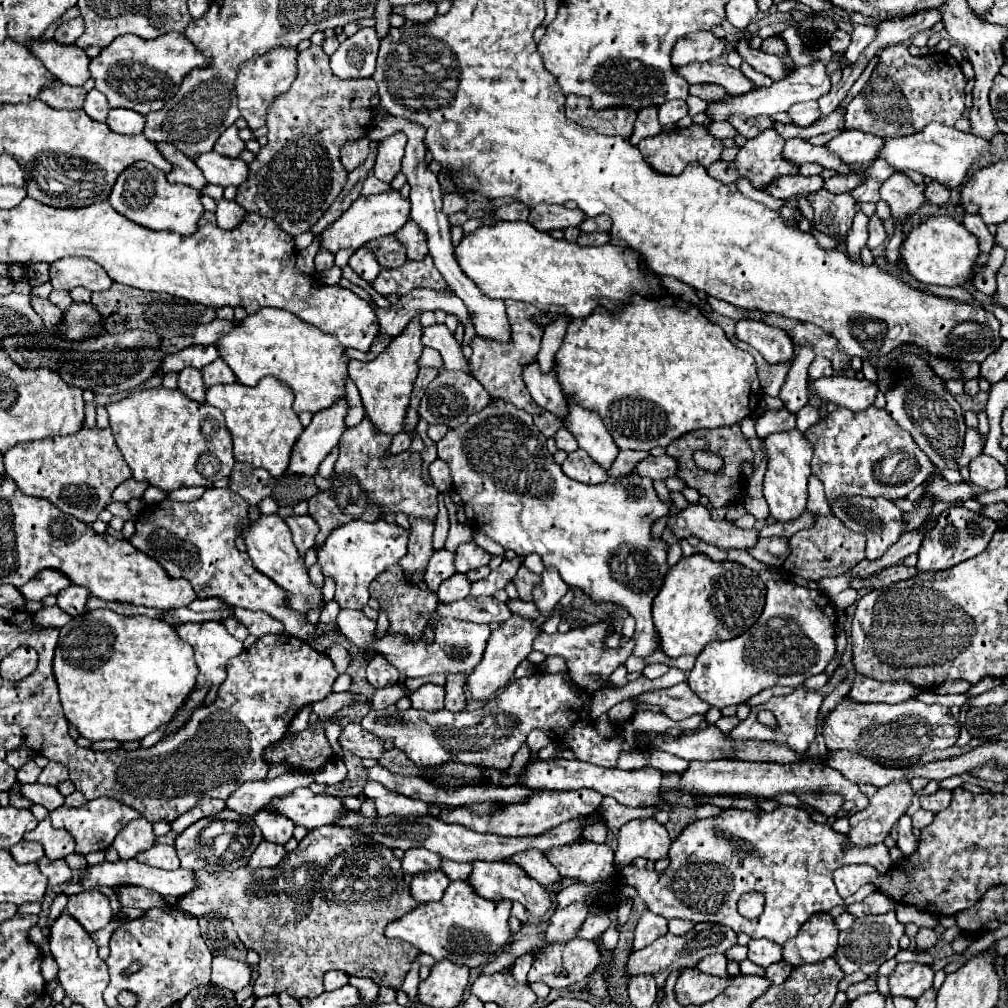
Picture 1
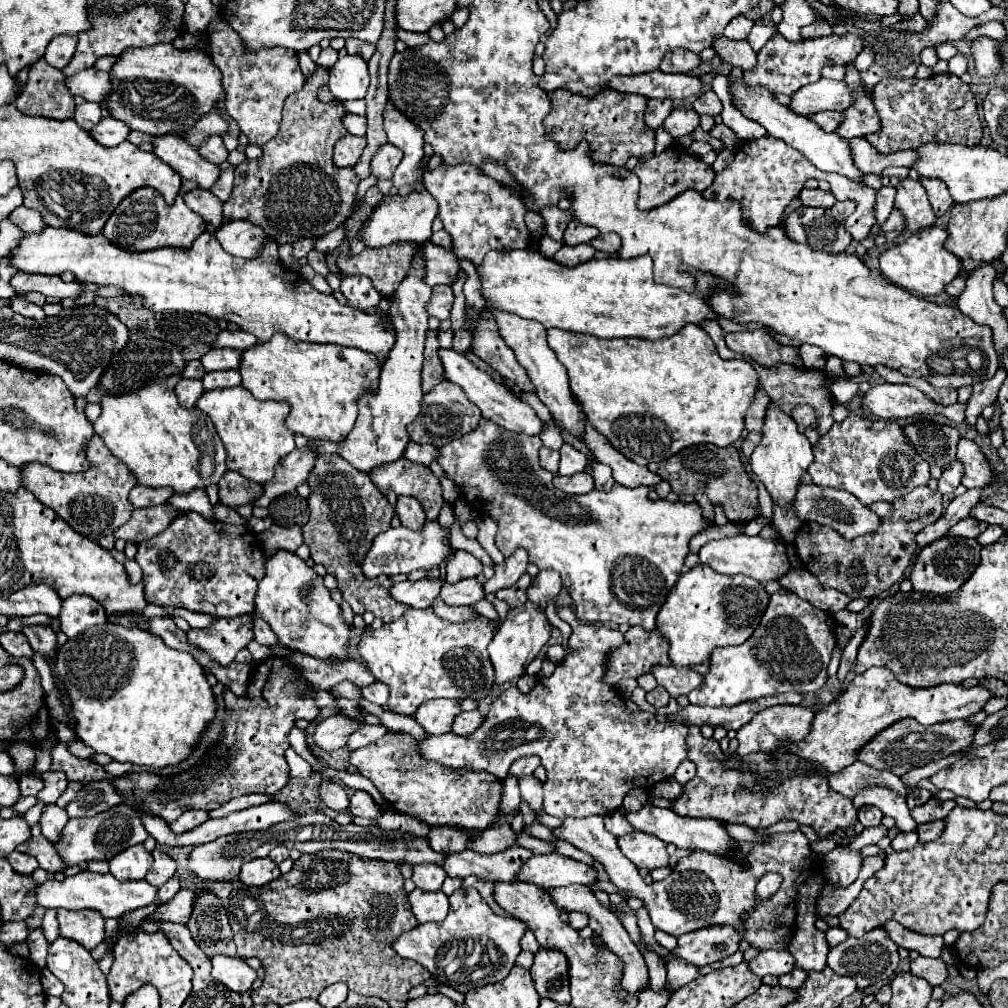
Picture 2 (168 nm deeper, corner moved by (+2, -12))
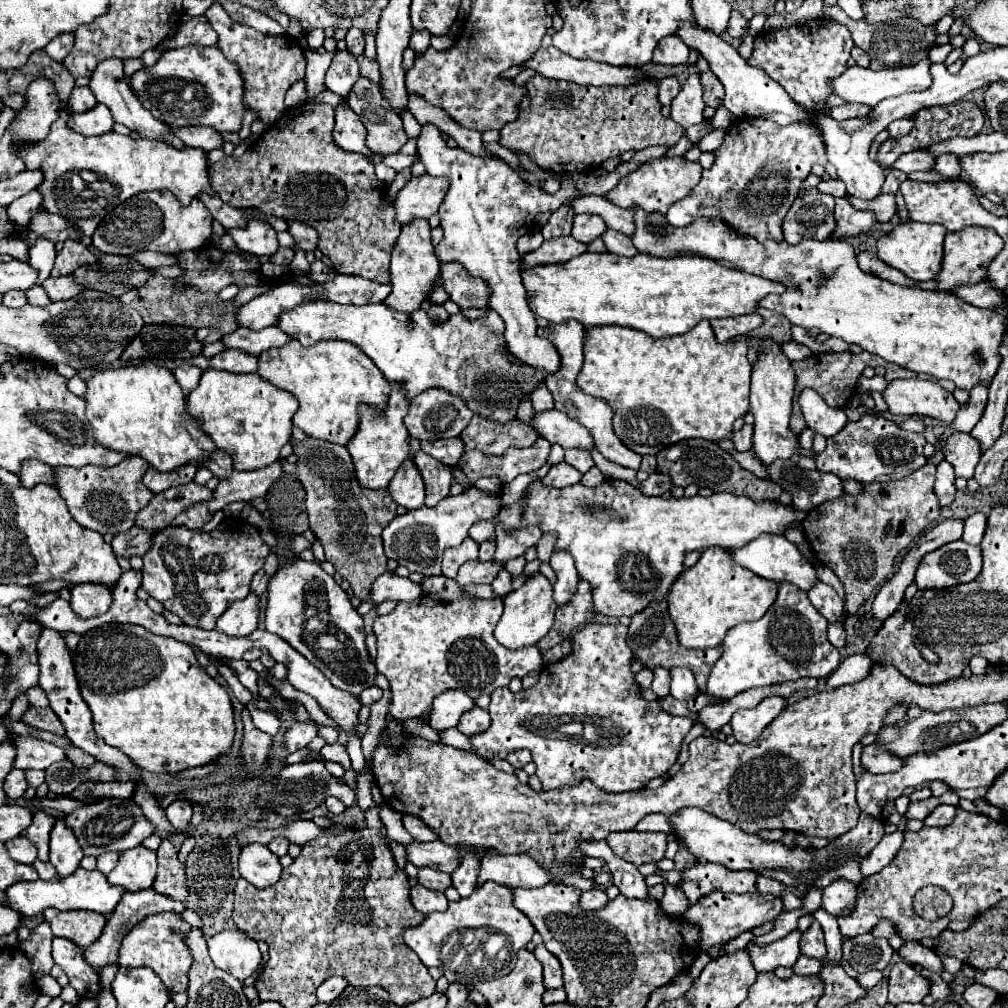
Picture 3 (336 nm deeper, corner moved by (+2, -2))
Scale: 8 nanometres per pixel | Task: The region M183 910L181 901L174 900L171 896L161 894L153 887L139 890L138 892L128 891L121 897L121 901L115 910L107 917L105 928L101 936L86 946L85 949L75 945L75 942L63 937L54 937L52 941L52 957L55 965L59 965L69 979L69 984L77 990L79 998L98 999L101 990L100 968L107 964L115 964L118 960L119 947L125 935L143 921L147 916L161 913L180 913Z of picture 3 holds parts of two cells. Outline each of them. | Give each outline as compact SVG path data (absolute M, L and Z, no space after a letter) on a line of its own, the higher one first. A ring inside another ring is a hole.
M153 887L149 889L139 890L138 892L128 891L121 897L121 901L115 907L115 910L107 917L105 928L101 936L86 946L83 952L83 956L88 963L91 964L95 969L100 969L107 964L115 964L118 960L119 947L125 935L132 930L133 926L136 926L138 922L143 921L147 916L152 914L161 913L180 913L183 910L183 904L181 901L174 900L171 896L161 894Z
M54 937L52 957L77 990L79 998L98 999L101 990L100 969L95 969L83 956L84 949L63 937Z

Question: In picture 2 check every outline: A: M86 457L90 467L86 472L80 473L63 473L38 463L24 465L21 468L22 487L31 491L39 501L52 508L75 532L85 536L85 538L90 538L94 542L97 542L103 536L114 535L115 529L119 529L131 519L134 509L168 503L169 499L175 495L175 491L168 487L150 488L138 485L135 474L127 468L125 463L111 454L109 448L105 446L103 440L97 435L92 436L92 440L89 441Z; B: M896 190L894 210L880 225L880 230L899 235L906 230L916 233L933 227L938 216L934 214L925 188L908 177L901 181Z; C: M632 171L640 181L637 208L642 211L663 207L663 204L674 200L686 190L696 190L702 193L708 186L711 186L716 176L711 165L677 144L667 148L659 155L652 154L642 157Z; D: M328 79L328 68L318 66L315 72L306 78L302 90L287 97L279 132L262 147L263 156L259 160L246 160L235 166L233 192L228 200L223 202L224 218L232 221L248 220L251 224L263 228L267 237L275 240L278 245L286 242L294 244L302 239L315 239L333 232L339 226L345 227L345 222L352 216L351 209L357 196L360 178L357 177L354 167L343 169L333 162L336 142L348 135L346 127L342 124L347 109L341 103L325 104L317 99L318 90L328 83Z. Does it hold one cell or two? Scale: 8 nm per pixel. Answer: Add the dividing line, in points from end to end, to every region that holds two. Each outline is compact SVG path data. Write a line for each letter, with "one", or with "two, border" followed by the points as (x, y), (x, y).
A: two, border (137, 485), (128, 493), (128, 499), (134, 508)
B: two, border (894, 208), (896, 207), (903, 214), (906, 229)
C: one
D: one

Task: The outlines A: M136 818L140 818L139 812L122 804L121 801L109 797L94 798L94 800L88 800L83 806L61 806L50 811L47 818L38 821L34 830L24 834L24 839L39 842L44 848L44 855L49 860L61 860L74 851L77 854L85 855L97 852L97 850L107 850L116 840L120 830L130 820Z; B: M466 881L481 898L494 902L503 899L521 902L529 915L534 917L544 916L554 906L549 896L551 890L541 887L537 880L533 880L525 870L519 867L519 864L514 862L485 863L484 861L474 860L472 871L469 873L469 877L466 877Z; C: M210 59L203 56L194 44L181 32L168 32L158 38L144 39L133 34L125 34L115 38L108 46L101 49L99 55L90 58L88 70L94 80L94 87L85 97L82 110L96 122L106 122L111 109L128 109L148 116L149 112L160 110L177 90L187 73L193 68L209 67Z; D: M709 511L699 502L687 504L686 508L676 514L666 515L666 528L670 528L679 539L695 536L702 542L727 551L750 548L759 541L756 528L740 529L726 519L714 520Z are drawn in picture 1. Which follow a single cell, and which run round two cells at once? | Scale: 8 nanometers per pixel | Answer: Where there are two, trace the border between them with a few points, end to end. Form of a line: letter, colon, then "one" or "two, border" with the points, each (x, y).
A: two, border (49, 817), (54, 827), (63, 827), (69, 832), (73, 838), (74, 850)
B: one
C: two, border (94, 86), (105, 96), (111, 108)
D: one

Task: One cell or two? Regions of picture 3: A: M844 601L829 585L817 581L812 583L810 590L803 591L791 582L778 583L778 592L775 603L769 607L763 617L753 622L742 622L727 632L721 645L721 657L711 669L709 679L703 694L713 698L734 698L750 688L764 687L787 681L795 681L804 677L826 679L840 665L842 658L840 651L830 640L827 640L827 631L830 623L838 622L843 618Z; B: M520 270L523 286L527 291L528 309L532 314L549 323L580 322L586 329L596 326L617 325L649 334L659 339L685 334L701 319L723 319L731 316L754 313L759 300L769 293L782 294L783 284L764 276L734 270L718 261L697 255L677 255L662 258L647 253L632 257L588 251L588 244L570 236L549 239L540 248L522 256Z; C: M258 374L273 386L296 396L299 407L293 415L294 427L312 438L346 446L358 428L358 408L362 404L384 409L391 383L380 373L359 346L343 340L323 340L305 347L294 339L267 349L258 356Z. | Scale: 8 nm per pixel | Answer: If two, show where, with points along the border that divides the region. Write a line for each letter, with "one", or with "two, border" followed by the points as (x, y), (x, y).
A: two, border (806, 591), (805, 593), (810, 602), (829, 623)
B: two, border (588, 251), (575, 255), (567, 261), (557, 263), (539, 262), (536, 265), (523, 268)
C: one

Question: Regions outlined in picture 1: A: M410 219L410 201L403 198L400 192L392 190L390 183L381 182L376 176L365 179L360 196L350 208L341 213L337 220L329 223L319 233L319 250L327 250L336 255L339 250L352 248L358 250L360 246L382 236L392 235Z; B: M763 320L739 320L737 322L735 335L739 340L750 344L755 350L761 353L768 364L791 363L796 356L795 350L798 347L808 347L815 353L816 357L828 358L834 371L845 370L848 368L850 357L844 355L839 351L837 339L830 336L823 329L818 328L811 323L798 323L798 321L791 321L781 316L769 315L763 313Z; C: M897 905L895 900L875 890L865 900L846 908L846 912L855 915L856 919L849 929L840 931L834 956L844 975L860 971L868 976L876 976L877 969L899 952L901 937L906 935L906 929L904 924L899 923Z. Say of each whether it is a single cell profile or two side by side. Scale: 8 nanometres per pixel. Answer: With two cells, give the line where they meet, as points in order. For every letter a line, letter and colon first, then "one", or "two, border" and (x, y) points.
A: two, border (390, 189), (368, 196), (360, 195)
B: two, border (760, 321), (782, 329), (796, 348)
C: two, border (895, 910), (879, 914), (868, 913), (856, 917)

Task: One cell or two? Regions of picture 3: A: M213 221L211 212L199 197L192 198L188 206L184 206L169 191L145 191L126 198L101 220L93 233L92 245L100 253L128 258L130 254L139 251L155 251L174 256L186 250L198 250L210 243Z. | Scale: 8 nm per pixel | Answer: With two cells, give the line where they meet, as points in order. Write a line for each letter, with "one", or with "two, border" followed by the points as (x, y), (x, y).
A: one

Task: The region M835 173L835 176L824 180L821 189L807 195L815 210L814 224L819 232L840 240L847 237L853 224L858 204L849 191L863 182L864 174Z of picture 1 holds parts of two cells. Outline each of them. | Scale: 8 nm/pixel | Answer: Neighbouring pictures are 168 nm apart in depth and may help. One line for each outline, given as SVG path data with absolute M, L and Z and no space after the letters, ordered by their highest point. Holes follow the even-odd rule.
M857 170L852 171L852 173L835 173L835 176L832 176L832 178L824 180L822 188L833 192L834 195L852 191L853 188L863 182L863 172L862 176L857 173Z
M821 187L808 194L807 201L815 210L814 224L819 232L838 240L847 237L859 204L849 192L834 195Z

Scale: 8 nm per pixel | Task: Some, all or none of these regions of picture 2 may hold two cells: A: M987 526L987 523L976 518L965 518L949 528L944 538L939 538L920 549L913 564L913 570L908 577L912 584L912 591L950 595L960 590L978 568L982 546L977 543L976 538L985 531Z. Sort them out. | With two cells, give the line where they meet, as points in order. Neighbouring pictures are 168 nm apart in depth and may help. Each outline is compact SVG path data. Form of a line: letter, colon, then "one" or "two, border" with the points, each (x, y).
A: two, border (946, 535), (961, 536), (975, 539)

